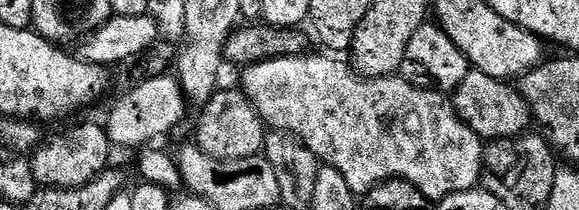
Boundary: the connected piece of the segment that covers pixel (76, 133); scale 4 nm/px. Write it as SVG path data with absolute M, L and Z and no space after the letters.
M77 125L74 129L65 129L57 133L53 138L42 140L41 144L31 154L31 164L34 179L38 186L46 189L78 189L87 183L91 183L100 173L110 168L109 149L111 142L102 126L98 125Z

